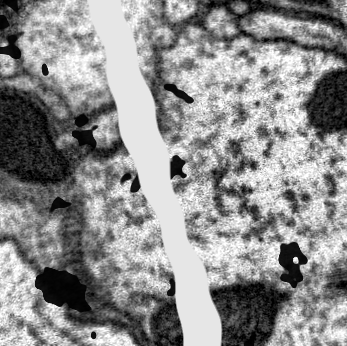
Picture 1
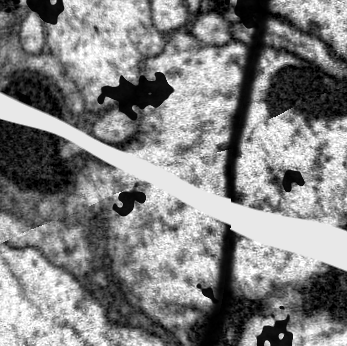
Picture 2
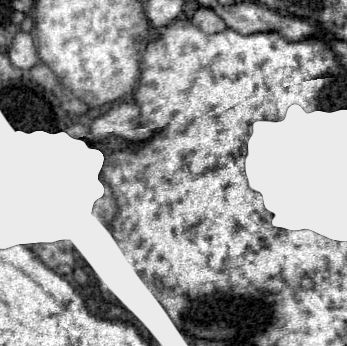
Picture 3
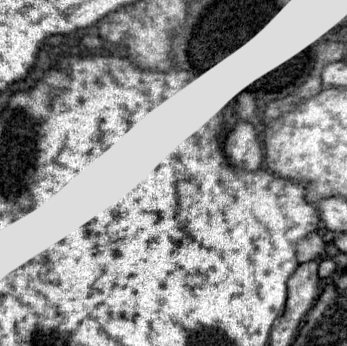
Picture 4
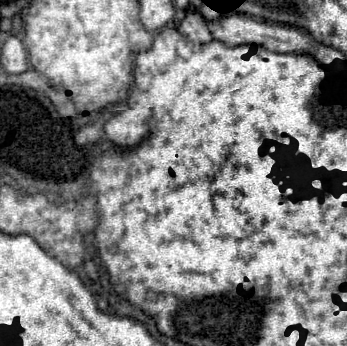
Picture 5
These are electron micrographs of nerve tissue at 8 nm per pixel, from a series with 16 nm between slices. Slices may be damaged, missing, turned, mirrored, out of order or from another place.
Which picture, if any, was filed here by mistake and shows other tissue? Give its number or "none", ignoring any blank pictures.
none

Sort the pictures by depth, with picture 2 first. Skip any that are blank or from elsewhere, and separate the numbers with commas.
2, 1, 5, 4, 3

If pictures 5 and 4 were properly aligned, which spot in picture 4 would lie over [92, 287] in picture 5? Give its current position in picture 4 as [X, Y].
[73, 36]

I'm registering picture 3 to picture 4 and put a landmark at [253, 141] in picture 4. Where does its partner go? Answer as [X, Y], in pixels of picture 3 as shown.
[107, 116]

